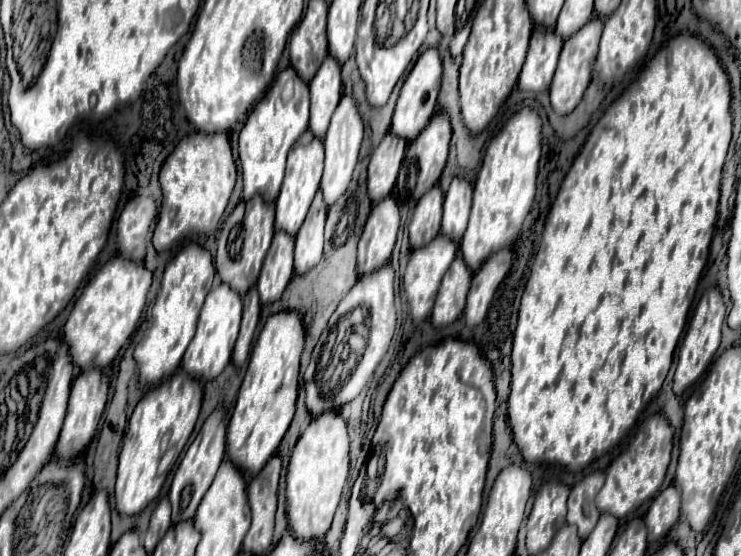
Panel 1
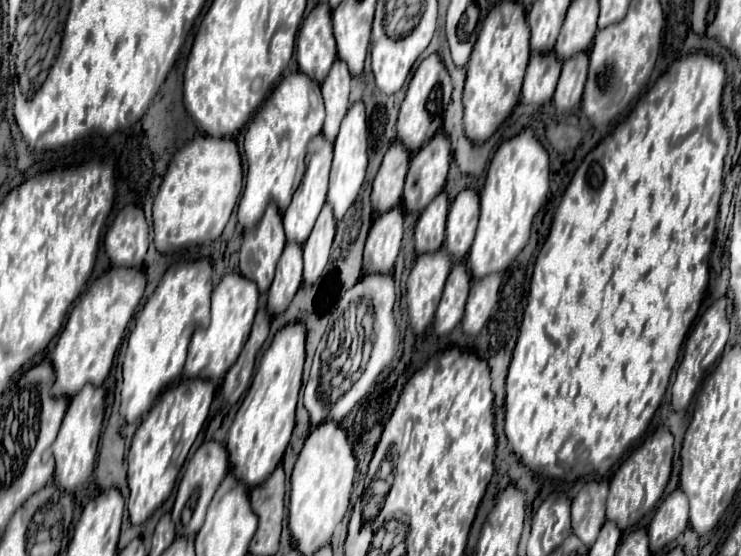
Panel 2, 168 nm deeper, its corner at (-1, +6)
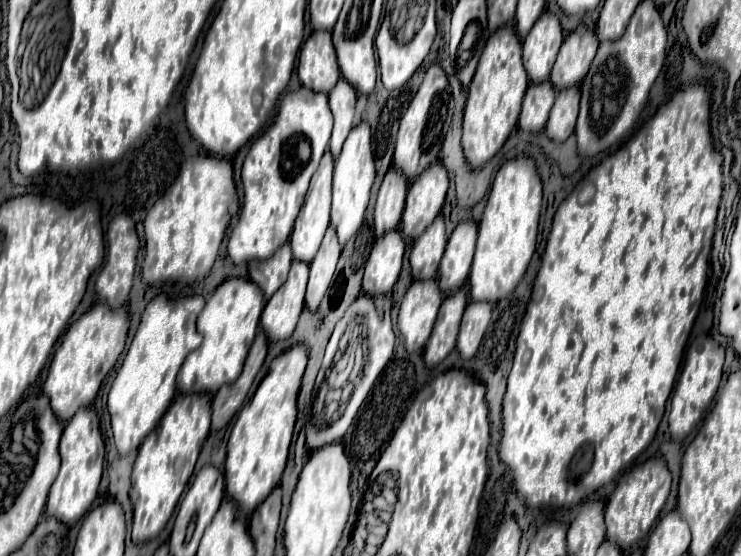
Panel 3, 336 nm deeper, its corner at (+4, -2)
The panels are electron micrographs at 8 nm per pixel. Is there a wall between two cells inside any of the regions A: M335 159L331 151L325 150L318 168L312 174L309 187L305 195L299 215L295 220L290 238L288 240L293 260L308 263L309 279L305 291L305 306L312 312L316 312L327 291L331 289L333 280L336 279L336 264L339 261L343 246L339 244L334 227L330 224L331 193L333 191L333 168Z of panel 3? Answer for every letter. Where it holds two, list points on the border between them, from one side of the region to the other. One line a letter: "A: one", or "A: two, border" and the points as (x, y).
A: two, border (329, 223), (319, 242), (319, 247), (309, 260), (309, 263)

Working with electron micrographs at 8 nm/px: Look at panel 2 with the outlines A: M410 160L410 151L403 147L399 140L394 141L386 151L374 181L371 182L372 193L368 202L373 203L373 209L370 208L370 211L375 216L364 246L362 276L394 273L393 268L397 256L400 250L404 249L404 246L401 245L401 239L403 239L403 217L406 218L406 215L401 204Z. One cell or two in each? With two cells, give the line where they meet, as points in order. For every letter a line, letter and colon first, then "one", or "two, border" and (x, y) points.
A: two, border (400, 205), (387, 210), (375, 215)

